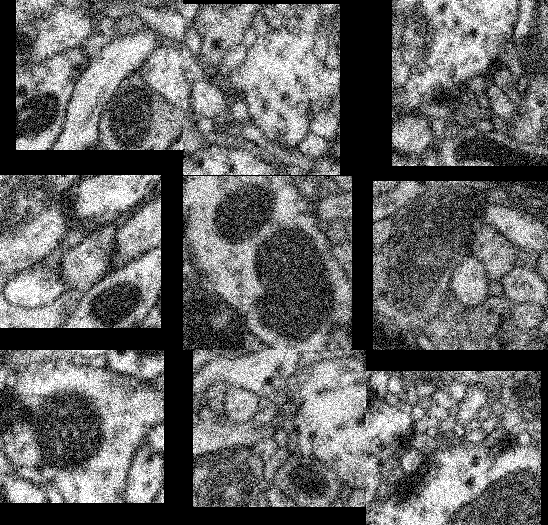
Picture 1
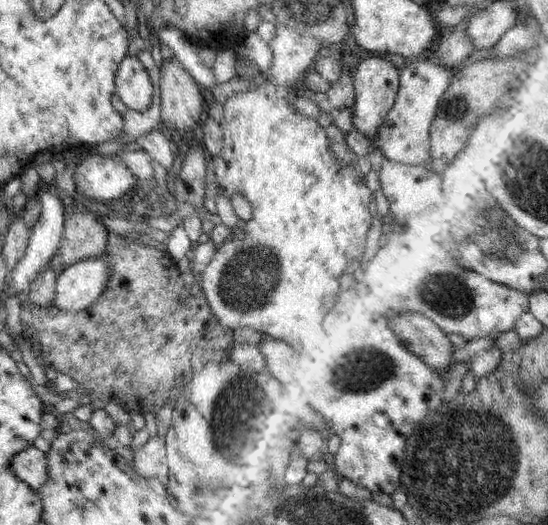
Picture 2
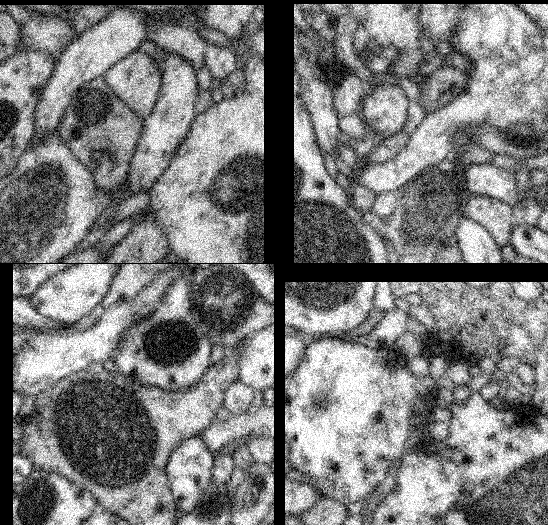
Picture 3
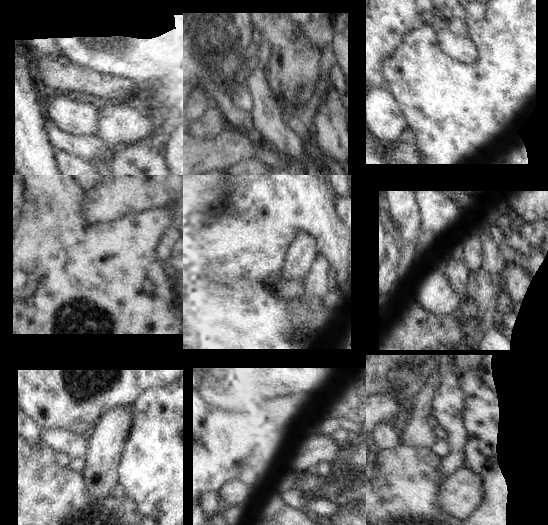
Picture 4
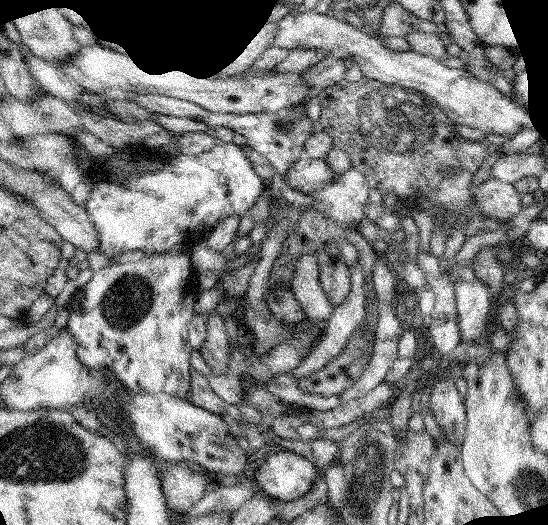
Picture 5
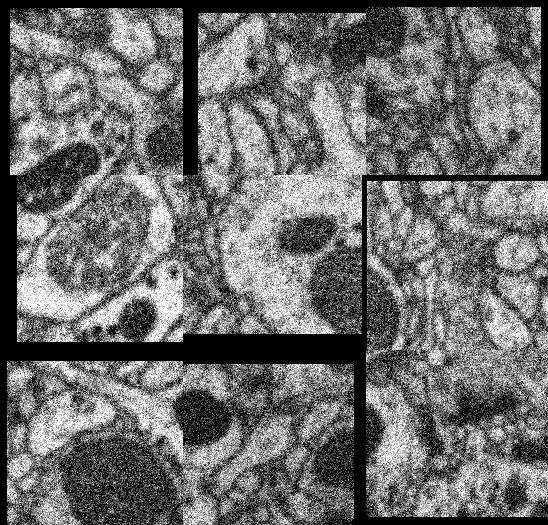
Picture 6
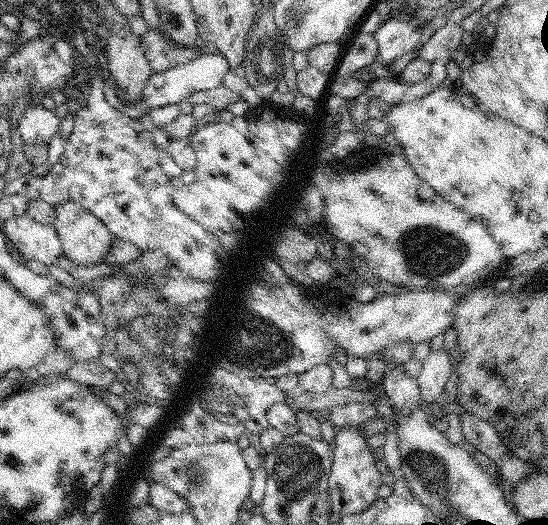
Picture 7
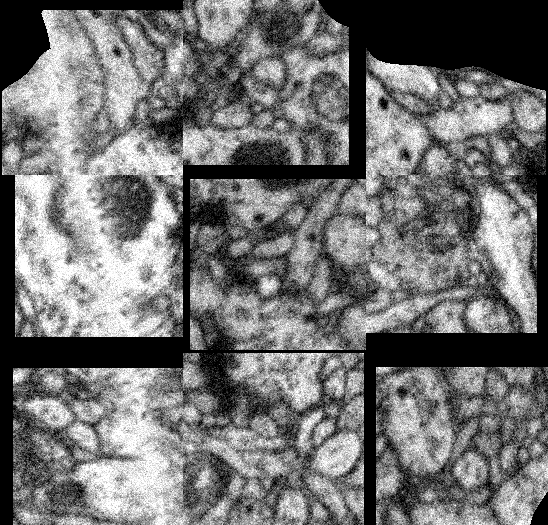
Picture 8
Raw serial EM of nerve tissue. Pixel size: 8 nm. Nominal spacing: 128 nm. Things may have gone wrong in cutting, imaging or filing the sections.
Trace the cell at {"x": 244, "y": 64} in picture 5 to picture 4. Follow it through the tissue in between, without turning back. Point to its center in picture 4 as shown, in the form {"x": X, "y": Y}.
{"x": 290, "y": 522}

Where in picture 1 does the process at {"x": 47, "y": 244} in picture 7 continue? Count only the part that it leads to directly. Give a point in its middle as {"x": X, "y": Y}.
{"x": 471, "y": 286}

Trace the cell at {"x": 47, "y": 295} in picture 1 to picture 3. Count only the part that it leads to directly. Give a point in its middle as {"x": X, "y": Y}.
{"x": 67, "y": 297}

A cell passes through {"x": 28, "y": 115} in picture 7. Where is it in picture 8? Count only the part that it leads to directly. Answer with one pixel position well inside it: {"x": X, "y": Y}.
{"x": 468, "y": 473}

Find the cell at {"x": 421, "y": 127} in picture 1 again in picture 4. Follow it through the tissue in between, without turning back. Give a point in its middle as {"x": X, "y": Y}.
{"x": 333, "y": 136}

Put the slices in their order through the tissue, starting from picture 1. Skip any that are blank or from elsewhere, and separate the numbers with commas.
1, 3, 6, 2, 4, 5, 8, 7

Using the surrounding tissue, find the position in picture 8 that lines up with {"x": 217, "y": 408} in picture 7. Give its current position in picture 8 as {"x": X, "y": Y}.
{"x": 343, "y": 98}

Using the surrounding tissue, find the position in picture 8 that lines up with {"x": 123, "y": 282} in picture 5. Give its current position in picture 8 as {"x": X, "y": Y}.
{"x": 122, "y": 185}

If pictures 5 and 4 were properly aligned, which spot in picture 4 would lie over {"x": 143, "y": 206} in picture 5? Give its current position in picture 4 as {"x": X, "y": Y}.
{"x": 161, "y": 452}

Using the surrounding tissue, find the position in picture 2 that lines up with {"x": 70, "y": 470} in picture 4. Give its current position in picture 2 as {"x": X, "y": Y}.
{"x": 482, "y": 374}

